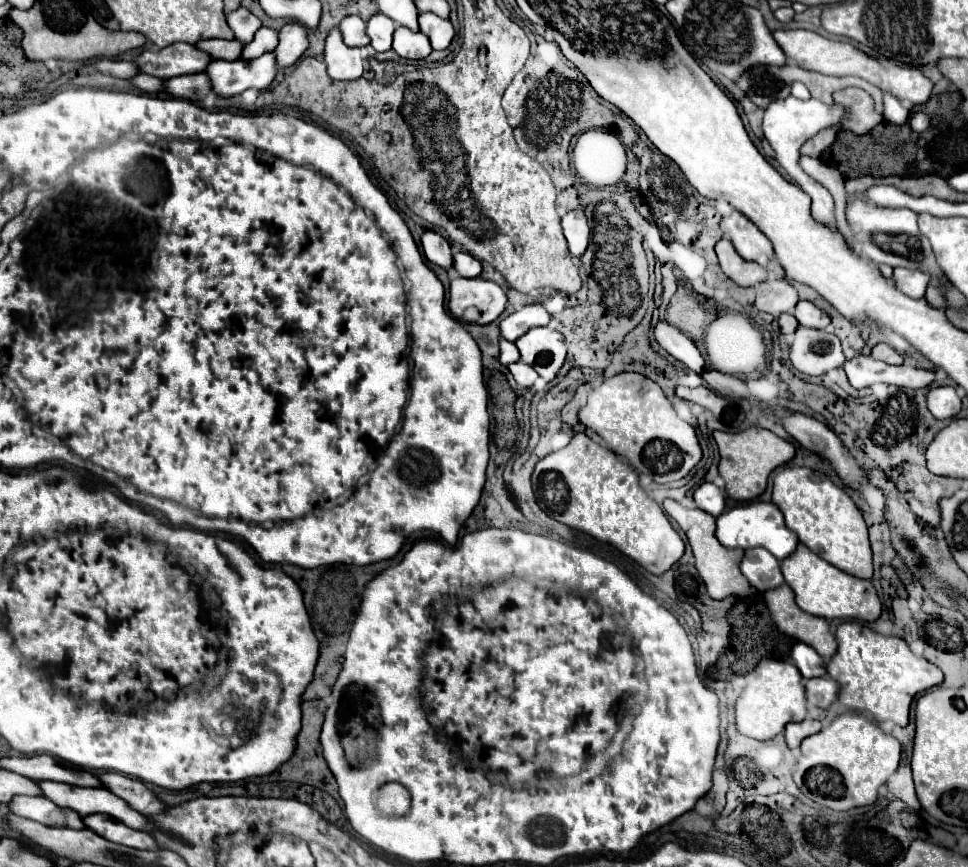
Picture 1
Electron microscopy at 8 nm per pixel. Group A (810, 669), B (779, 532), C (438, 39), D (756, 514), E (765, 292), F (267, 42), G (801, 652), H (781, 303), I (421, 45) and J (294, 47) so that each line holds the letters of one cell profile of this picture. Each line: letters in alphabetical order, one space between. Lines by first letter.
A G
B D
C
E H
F
I
J

